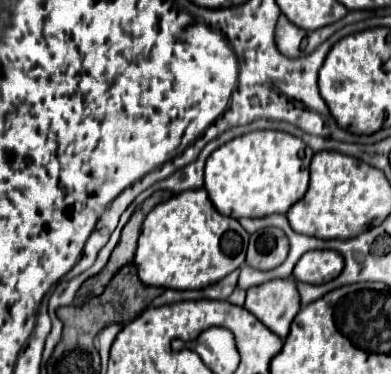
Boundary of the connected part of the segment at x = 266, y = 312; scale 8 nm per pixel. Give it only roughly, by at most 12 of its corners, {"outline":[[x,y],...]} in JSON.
{"outline":[[296,283],[250,287],[244,307],[280,339],[300,311]]}

